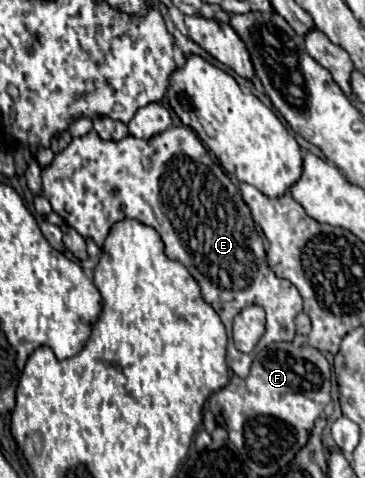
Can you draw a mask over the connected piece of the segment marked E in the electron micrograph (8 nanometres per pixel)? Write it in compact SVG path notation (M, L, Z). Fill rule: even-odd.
M172 126L162 136L154 136L154 140L138 140L134 136L126 136L126 140L120 142L104 142L94 130L82 138L74 138L66 150L54 156L54 162L50 168L42 170L42 184L44 184L44 198L50 200L52 210L64 218L66 224L70 224L78 234L90 236L98 248L104 248L104 240L110 234L112 226L122 220L138 220L150 228L154 228L160 234L160 240L164 244L164 252L168 258L178 260L186 266L190 276L198 282L202 298L218 312L222 318L222 324L226 326L228 334L228 354L226 362L228 368L240 376L246 378L252 366L254 356L238 352L232 344L232 320L234 316L244 308L252 304L260 304L266 308L266 336L264 346L272 342L292 342L296 336L296 324L294 318L302 312L302 298L294 284L290 284L284 278L278 278L268 262L264 252L264 242L260 234L256 232L256 226L252 224L250 208L242 198L238 198L240 190L232 184L232 180L224 174L220 164L212 160L208 150L198 140L196 132L192 128L184 126ZM142 156L150 156L154 166L152 170L144 170L140 164Z

